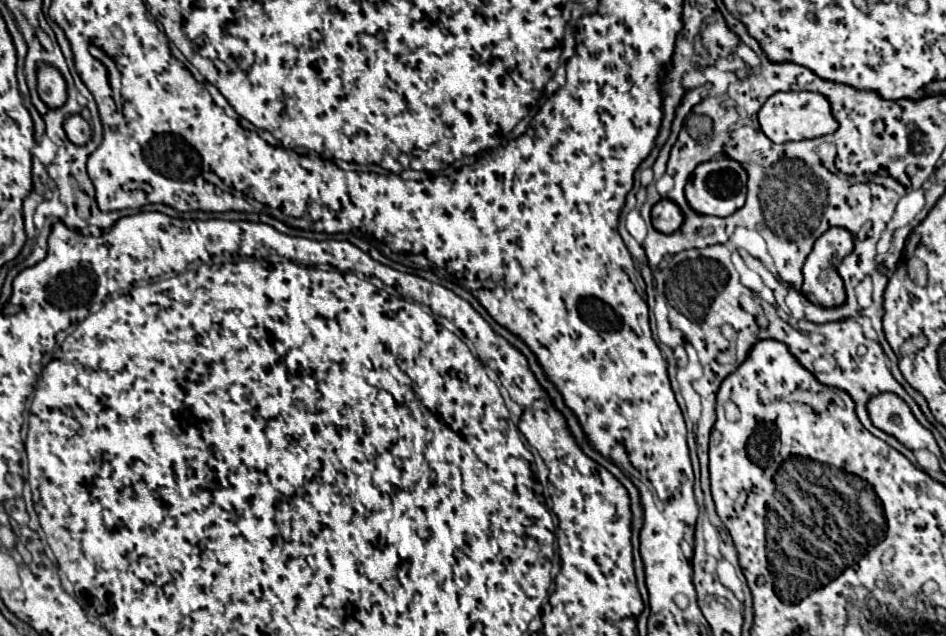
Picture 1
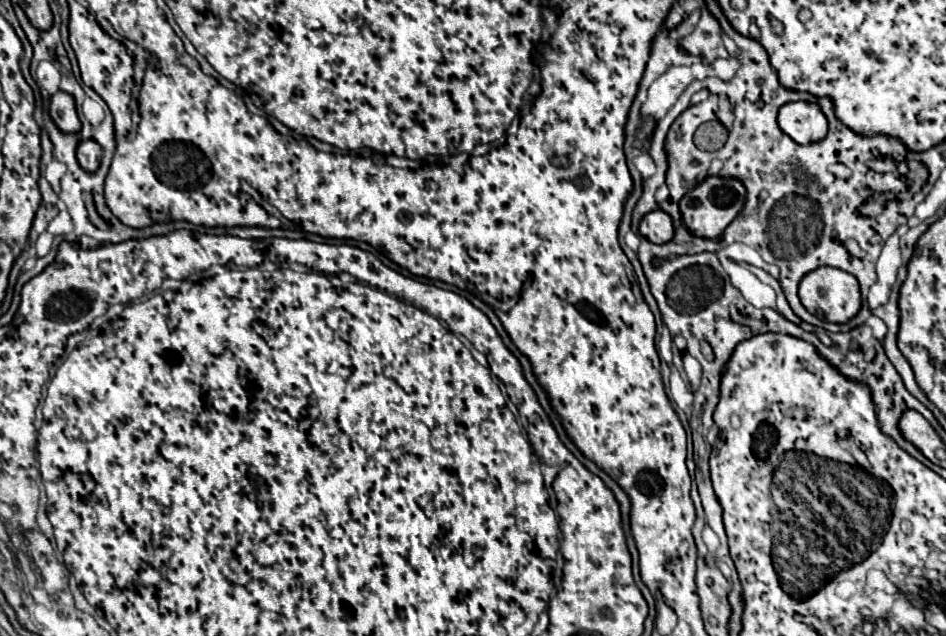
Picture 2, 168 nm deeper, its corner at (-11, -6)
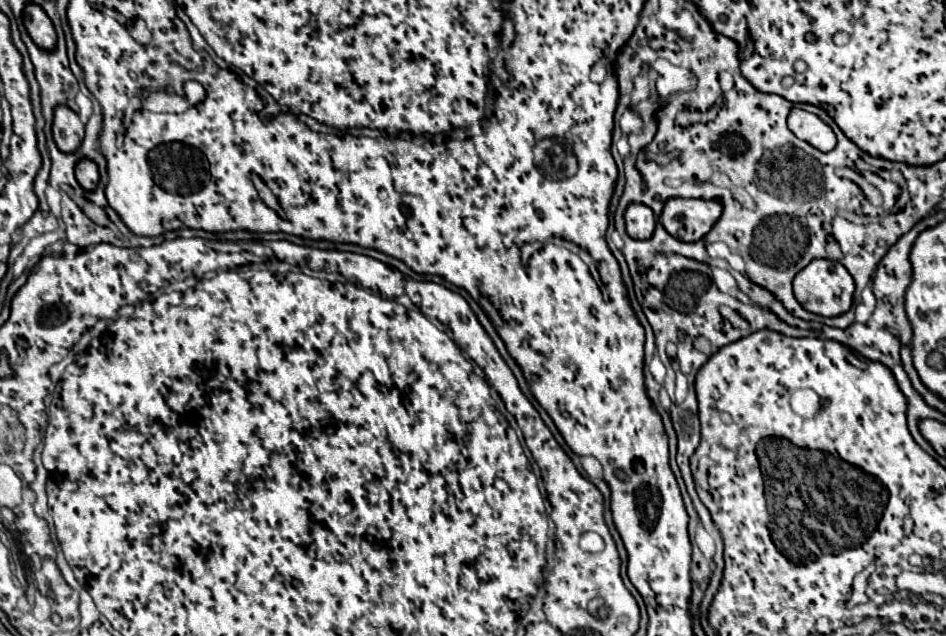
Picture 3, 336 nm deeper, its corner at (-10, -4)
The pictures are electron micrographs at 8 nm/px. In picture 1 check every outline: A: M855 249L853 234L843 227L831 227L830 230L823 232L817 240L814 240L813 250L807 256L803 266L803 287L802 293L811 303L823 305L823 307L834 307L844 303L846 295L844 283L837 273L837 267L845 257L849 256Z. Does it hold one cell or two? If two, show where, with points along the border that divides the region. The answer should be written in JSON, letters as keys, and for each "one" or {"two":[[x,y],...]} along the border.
{"A":"one"}

